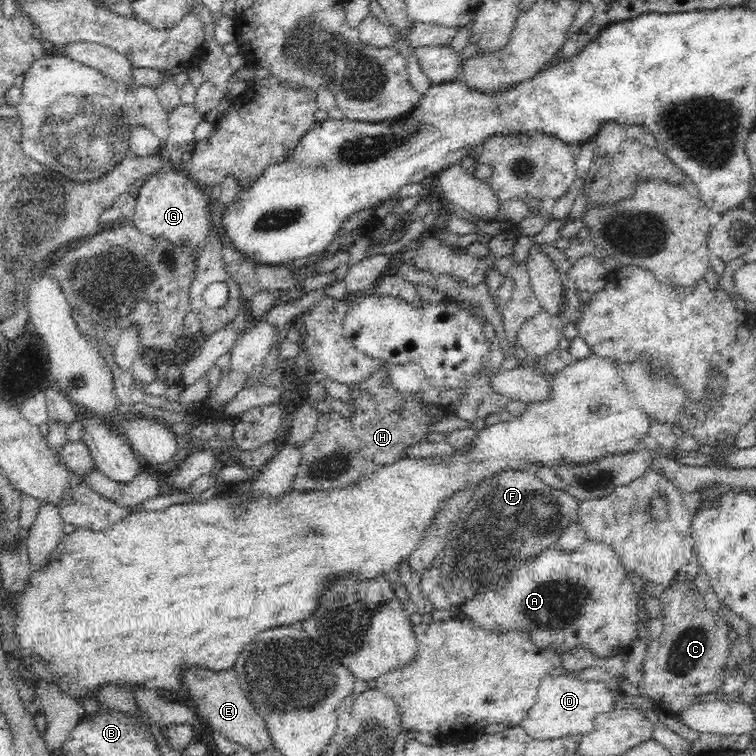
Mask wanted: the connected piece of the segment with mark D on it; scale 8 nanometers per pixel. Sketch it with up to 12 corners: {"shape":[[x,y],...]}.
{"shape":[[544,676],[519,724],[535,740],[586,736],[622,693]]}

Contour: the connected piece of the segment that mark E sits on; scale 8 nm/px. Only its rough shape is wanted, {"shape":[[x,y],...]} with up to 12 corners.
{"shape":[[195,667],[186,702],[253,754],[274,747],[236,669]]}

